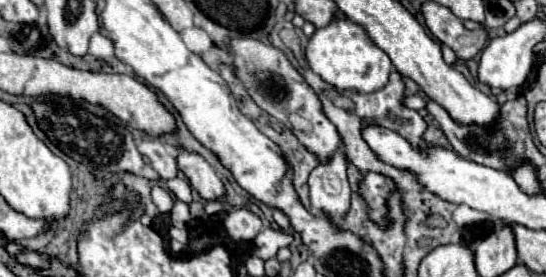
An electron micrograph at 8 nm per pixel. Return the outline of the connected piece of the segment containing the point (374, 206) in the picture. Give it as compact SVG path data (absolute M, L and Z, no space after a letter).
M367 173L361 181L361 195L369 207L369 217L387 227L387 211L385 211L385 197L395 189L395 183L389 177L379 173Z

